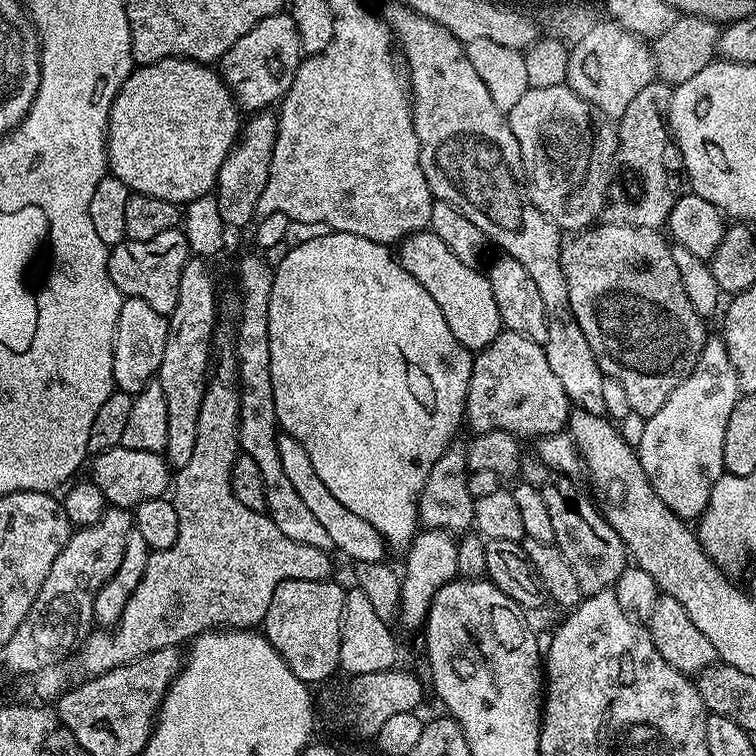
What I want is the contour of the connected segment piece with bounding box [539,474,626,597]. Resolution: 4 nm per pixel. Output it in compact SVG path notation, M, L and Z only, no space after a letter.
M559 474L549 477L545 484L539 485L539 490L546 502L550 522L554 525L555 545L566 558L566 562L574 566L581 597L609 591L626 567L626 549L622 538L618 538L616 531L605 522L603 511L580 493L573 477Z

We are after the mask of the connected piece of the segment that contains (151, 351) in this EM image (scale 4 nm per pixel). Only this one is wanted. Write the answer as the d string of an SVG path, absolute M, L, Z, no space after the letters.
M125 298L122 310L118 310L118 326L112 351L112 382L119 391L135 394L153 383L162 366L162 354L166 354L167 333L167 316L158 314L158 310L154 310L154 306L142 298Z

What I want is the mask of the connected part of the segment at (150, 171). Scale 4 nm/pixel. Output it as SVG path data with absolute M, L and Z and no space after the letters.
M179 56L159 60L157 64L136 66L118 90L108 114L110 172L133 193L187 206L215 189L222 162L226 162L230 150L238 143L241 131L241 109L215 67Z

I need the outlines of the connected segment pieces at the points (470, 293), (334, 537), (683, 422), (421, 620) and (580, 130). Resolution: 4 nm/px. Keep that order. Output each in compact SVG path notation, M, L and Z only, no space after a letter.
M430 230L410 234L398 245L398 259L400 265L422 286L422 290L438 302L438 310L442 310L446 326L450 326L454 338L458 338L462 346L479 350L490 346L490 342L498 338L502 331L498 302L494 302L494 290L490 290L487 275L479 267L454 258L438 234Z
M277 435L276 445L278 446L278 458L282 458L282 470L286 470L286 478L290 478L290 483L294 485L294 490L298 490L298 495L302 497L302 503L314 513L314 519L330 534L330 542L335 551L340 551L342 555L349 556L352 562L356 564L365 564L366 562L378 562L384 560L386 554L386 545L384 535L366 518L358 518L334 494L330 494L330 489L322 483L322 478L318 478L317 472L314 471L314 462L310 462L310 454L306 454L302 442L298 438Z
M709 335L690 374L666 398L658 414L643 421L638 443L642 470L654 486L654 494L685 522L703 516L714 482L725 475L722 446L726 442L726 422L741 395L723 339Z
M424 528L413 536L412 542L406 550L408 557L404 560L400 582L399 619L404 620L406 627L416 628L416 630L423 629L434 594L438 594L440 587L444 584L451 584L453 580L457 579L457 543L457 537L453 533L443 532L437 528Z
M567 83L558 86L529 88L522 99L508 111L508 125L518 142L523 175L528 175L532 185L527 185L526 199L539 212L544 208L556 208L568 188L580 180L587 164L593 163L592 115L594 109Z

